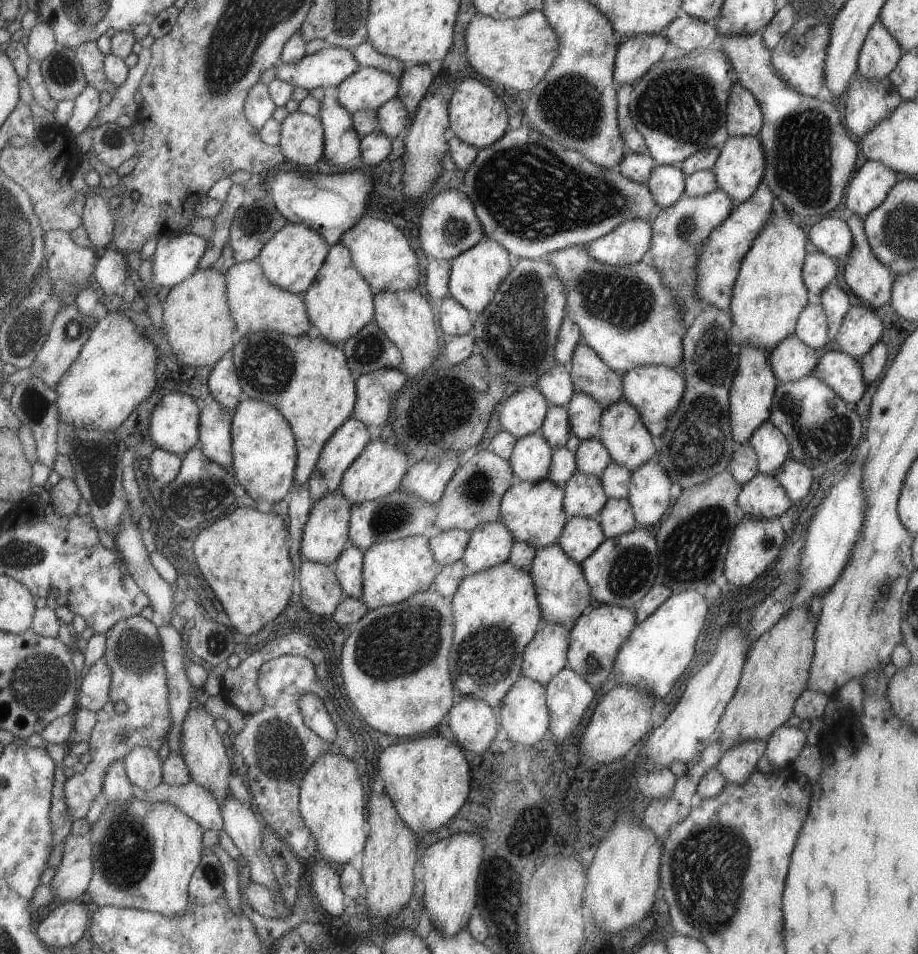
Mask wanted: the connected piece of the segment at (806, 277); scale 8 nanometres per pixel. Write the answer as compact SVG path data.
M821 251L809 252L804 256L802 266L802 281L811 294L820 292L831 282L835 282L837 265L835 259Z

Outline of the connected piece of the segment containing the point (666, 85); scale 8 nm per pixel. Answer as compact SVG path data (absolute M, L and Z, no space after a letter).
M721 51L684 54L672 60L656 62L631 88L619 91L616 115L626 151L649 155L657 165L678 165L704 148L720 149L728 137L725 128L726 104L731 85L737 81L735 69Z

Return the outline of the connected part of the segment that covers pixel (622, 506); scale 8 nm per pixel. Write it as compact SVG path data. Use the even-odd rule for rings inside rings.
M608 498L597 513L596 519L605 538L619 536L637 527L627 499Z

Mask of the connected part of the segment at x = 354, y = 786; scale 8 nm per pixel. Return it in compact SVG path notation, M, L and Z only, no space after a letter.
M324 752L316 756L300 780L298 811L315 839L316 852L319 857L323 857L333 866L340 868L351 861L355 854L361 854L370 829L367 820L363 819L363 808L365 808L365 794L363 794L359 774L353 761L334 752Z

